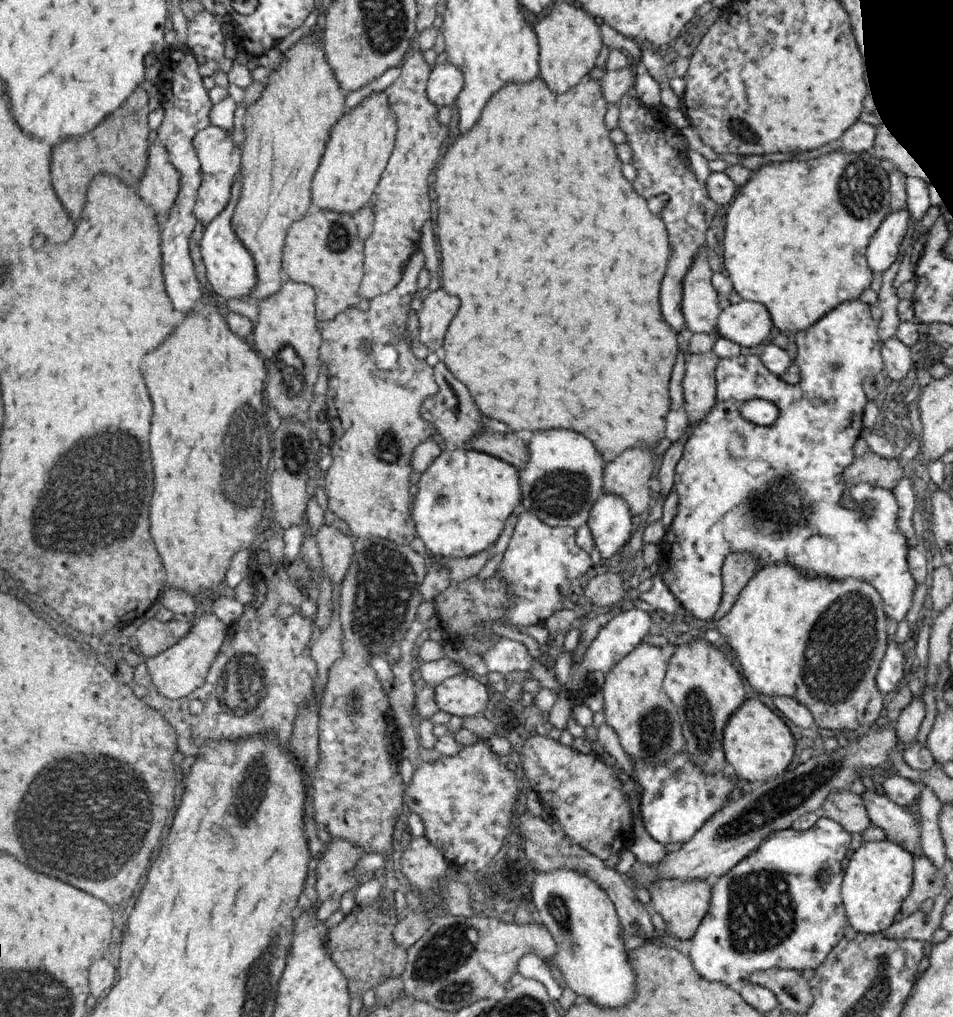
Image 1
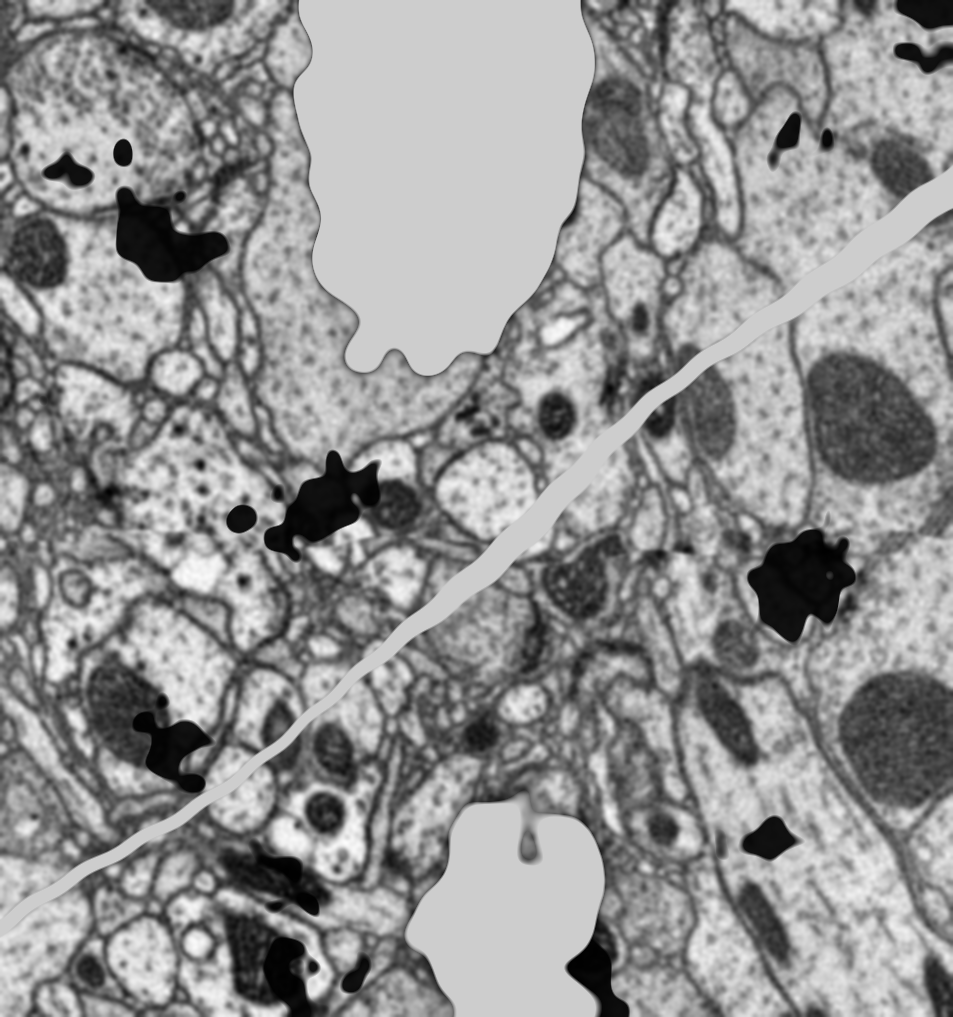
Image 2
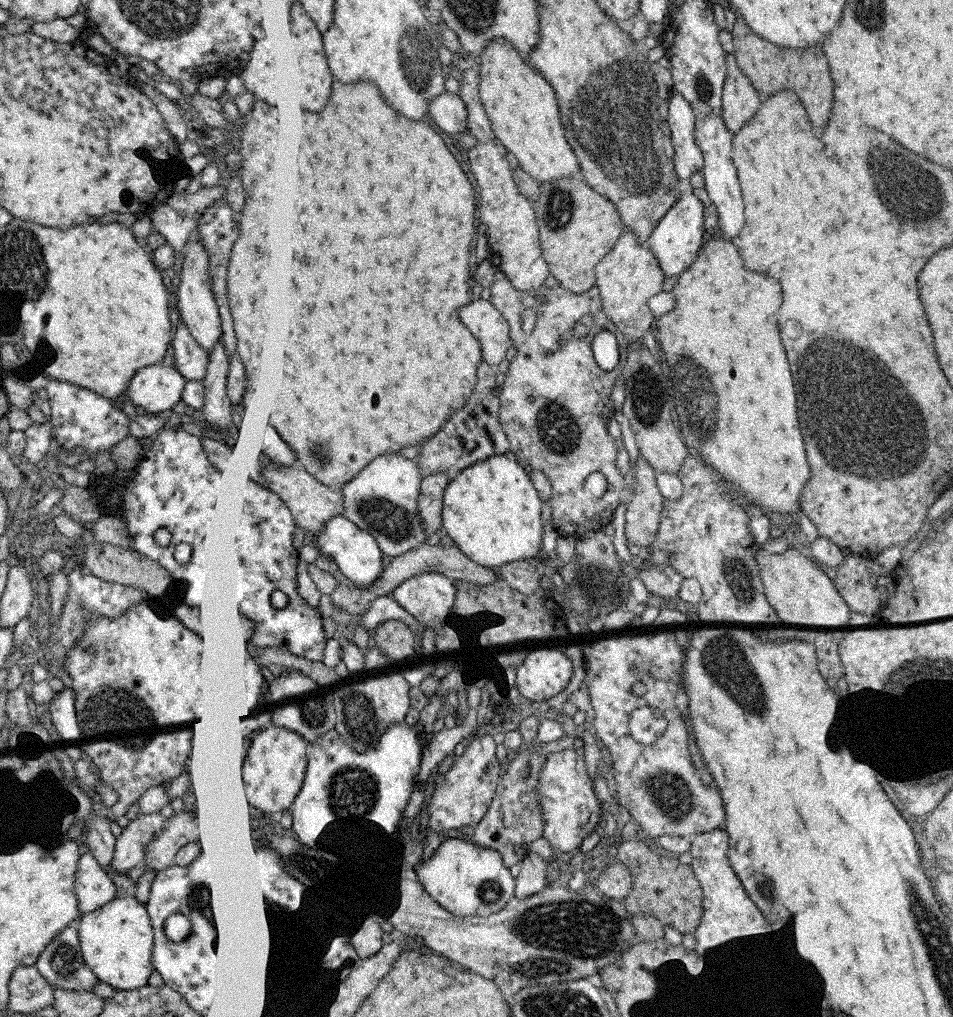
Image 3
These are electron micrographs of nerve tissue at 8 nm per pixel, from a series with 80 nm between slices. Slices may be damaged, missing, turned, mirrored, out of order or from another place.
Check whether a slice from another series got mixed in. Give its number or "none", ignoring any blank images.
none

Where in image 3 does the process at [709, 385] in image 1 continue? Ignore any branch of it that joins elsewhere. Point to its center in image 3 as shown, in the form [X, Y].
[218, 405]

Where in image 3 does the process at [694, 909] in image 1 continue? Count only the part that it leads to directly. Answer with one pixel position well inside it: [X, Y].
[366, 937]

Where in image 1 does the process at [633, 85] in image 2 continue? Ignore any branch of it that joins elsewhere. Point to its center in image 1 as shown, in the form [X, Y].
[287, 130]

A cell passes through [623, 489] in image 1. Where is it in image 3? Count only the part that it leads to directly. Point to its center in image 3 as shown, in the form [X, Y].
[312, 504]

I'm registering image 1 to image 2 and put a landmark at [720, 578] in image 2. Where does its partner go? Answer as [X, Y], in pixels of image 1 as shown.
[244, 615]

